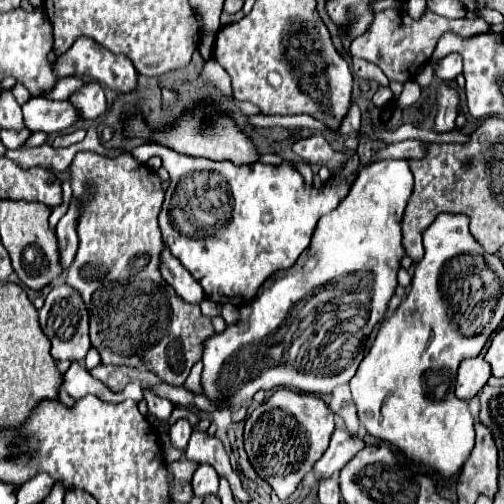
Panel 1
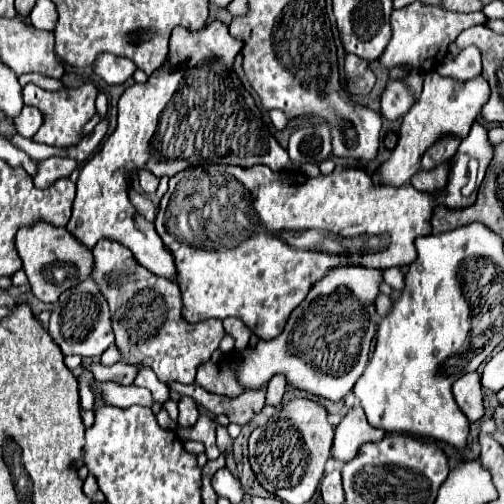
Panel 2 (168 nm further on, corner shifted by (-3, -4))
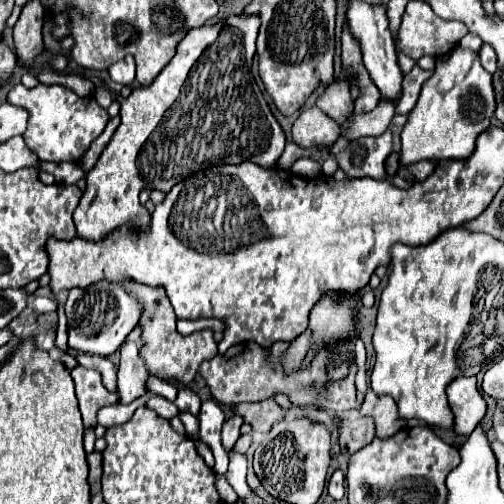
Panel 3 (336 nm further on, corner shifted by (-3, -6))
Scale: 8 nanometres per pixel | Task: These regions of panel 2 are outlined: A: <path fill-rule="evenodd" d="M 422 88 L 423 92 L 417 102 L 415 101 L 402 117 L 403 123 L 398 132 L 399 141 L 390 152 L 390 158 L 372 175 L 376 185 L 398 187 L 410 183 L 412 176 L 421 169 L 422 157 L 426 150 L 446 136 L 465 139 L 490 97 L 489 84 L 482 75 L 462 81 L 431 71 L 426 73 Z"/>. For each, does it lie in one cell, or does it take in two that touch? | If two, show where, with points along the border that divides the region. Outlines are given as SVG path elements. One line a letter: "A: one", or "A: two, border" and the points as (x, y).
A: one

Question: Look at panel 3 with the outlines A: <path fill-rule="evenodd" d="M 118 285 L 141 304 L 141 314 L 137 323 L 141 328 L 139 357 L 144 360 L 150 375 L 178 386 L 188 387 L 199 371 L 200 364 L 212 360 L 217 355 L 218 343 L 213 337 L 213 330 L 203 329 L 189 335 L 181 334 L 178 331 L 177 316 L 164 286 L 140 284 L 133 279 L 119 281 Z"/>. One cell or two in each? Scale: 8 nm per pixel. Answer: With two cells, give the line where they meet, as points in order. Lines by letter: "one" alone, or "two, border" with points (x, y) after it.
A: one

